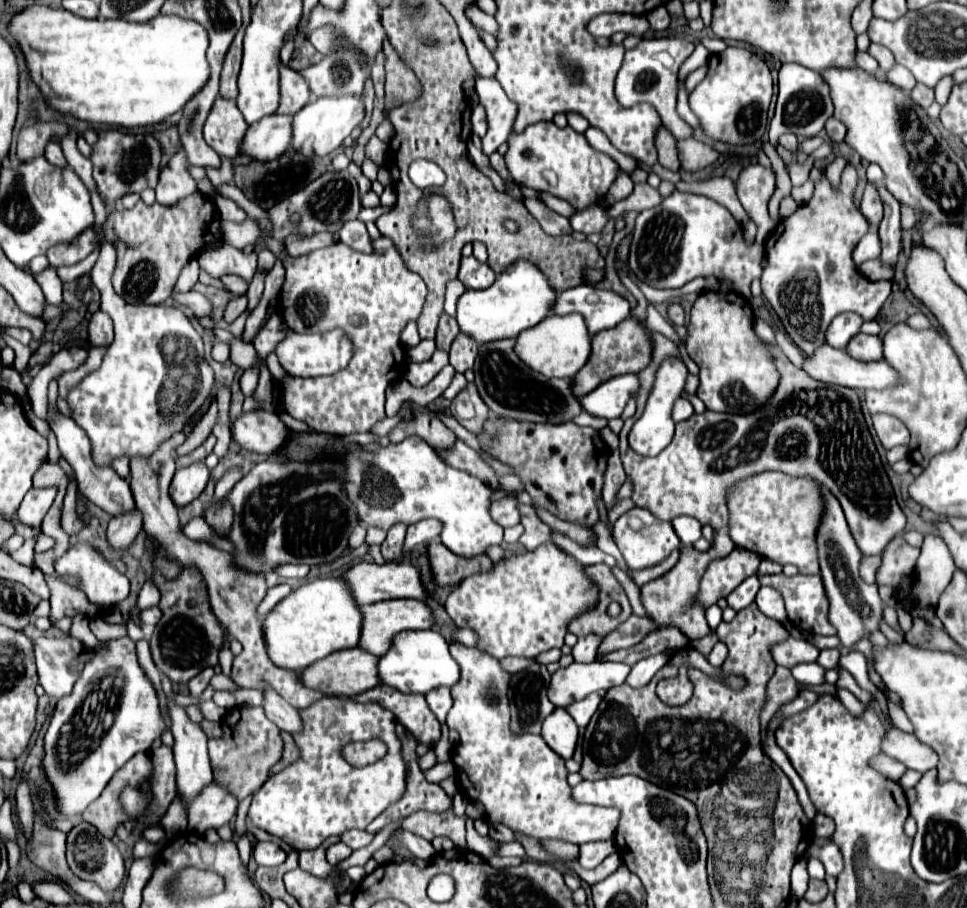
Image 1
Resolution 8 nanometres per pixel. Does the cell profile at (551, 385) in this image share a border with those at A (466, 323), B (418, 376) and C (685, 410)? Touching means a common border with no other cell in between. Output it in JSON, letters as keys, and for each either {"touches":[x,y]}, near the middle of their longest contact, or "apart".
{"A":{"touches":[497,339]},"B":"apart","C":"apart"}

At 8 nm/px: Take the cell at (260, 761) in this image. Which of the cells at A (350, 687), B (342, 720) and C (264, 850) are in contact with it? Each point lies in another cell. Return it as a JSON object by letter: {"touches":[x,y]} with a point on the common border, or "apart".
{"A":"apart","B":{"touches":[261,786]},"C":"apart"}

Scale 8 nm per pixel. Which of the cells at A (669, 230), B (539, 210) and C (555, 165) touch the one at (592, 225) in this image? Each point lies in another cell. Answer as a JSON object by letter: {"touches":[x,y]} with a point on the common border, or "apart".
{"A":"apart","B":{"touches":[570,224]},"C":{"touches":[585,206]}}

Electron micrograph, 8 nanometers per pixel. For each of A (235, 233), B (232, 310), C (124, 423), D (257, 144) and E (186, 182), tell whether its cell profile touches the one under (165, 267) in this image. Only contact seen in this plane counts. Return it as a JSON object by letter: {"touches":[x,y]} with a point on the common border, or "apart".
{"A":{"touches":[220,230]},"B":"apart","C":{"touches":[113,286]},"D":"apart","E":{"touches":[177,202]}}

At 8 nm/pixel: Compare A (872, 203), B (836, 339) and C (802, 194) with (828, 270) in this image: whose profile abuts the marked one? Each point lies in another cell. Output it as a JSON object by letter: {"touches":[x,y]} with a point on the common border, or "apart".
{"A":{"touches":[865,217]},"B":{"touches":[837,315]},"C":{"touches":[811,196]}}

